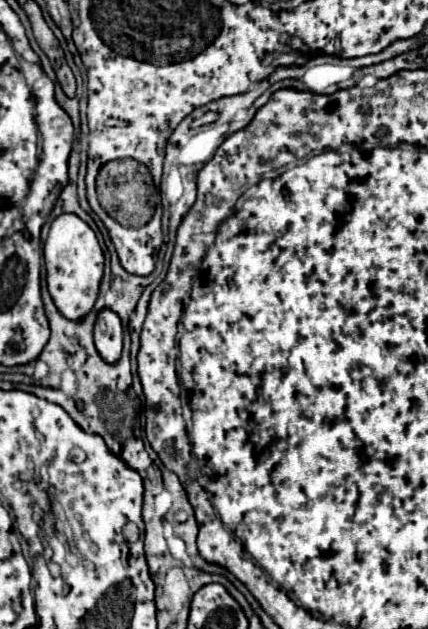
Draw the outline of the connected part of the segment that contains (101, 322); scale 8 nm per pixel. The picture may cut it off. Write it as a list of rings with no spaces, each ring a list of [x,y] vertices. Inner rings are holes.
[[[103,308],[97,314],[95,322],[95,348],[99,350],[103,360],[113,364],[121,356],[121,344],[123,344],[121,320],[113,310]]]

